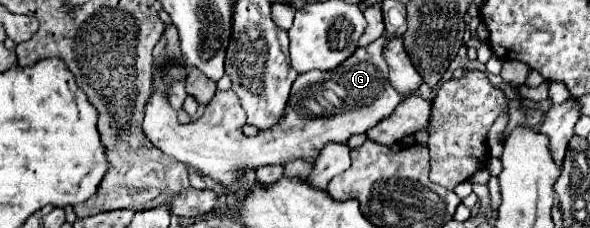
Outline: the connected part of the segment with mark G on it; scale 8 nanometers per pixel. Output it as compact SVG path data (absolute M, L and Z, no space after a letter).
M165 36L153 48L153 90L151 100L145 106L143 132L153 146L161 152L173 156L185 166L193 166L203 176L213 178L223 188L231 192L241 190L241 180L245 172L257 170L267 164L285 166L291 160L307 160L315 162L321 148L329 142L347 144L353 134L363 134L397 108L401 100L405 100L387 78L387 62L383 58L385 36L375 40L365 48L357 48L345 64L333 68L333 72L311 70L299 74L293 82L291 96L285 108L285 116L273 128L259 130L255 136L245 136L245 112L237 100L233 90L217 90L214 97L205 106L200 119L191 124L179 124L175 110L167 100L169 80L185 78L187 68L177 60L169 60L165 54Z

